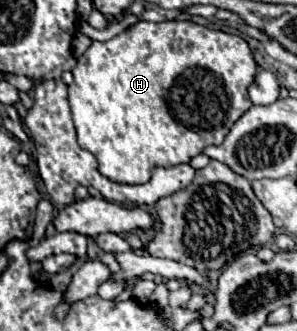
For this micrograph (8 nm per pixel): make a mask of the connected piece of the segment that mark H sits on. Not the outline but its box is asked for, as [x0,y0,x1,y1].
[69,20,257,184]

